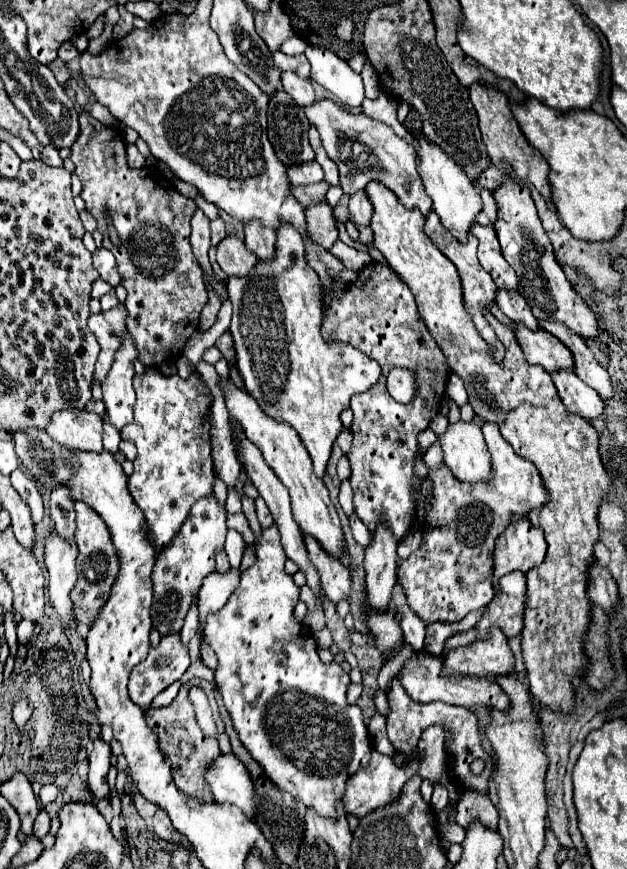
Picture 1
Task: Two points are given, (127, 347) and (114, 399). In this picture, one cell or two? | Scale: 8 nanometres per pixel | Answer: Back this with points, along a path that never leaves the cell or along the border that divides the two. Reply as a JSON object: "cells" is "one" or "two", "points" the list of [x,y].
{"cells":"one","points":[[117,381]]}

